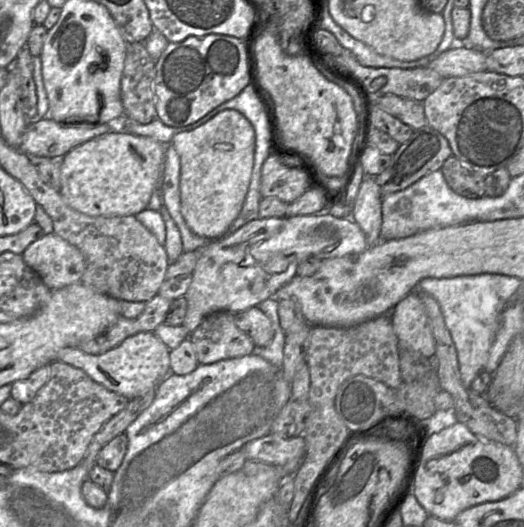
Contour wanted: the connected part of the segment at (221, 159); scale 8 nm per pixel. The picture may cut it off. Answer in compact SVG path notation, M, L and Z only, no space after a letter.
M226 109L194 130L173 136L171 145L180 158L181 213L189 229L200 237L220 238L237 218L245 201L255 155L255 130L239 111Z

